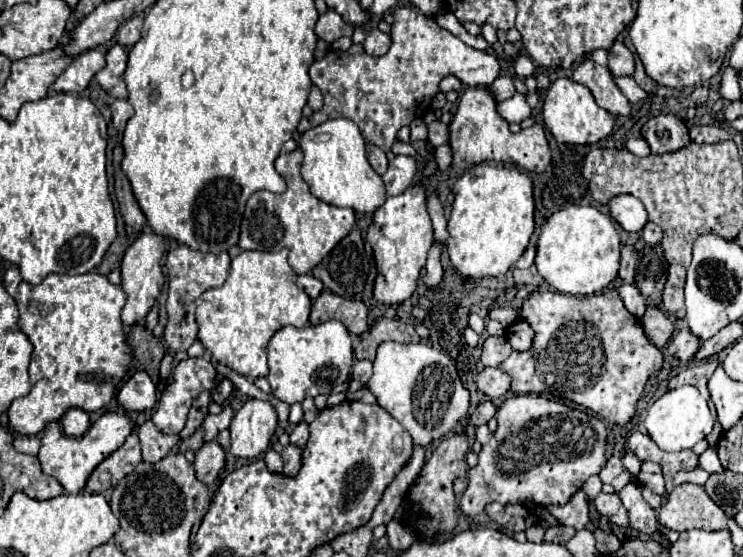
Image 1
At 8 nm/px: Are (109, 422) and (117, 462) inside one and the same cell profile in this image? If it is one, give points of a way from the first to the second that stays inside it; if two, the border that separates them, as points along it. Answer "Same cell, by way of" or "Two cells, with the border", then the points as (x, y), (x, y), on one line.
Two cells, with the border (84, 491), (94, 469), (104, 459), (112, 455), (114, 451), (120, 449), (126, 442), (126, 439), (136, 432)

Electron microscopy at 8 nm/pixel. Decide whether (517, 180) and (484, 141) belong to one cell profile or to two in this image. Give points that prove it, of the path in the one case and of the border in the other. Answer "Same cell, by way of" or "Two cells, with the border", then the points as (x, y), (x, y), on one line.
Two cells, with the border (454, 180), (461, 176), (465, 170), (483, 162), (515, 165), (529, 173)

